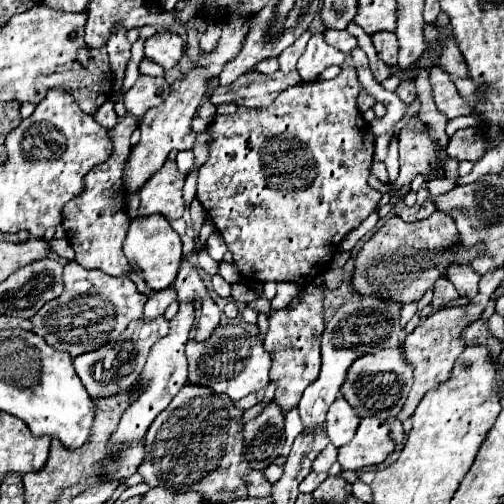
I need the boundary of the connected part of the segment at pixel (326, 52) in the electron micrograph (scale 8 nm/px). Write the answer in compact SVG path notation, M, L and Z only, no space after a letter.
M312 35L304 55L298 61L298 73L302 81L316 81L326 67L342 65L344 59L346 55L342 51L336 51L336 47L330 47L322 35Z

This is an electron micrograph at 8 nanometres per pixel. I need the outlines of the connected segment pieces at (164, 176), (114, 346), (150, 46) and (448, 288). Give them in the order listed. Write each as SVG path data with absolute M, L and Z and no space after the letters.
M166 161L152 179L144 183L140 189L140 209L138 215L152 215L162 213L168 221L180 219L186 205L182 199L182 187L184 187L186 175L176 169L174 161Z
M164 315L152 319L152 321L144 321L144 319L138 319L136 323L130 323L126 327L124 333L120 333L118 339L114 339L112 343L106 343L104 347L96 349L96 351L90 351L90 353L84 353L80 357L74 359L74 367L76 367L76 373L78 377L82 379L86 391L92 395L92 397L108 397L108 395L114 395L122 389L128 389L136 383L136 375L140 375L140 371L144 369L144 363L146 363L146 357L150 353L150 347L162 339L164 335L168 335L168 319Z
M162 31L162 33L156 33L150 39L146 39L144 51L146 51L146 57L152 59L154 63L162 65L164 69L172 69L184 53L184 41L176 33Z
M441 277L435 282L433 294L433 300L430 304L432 309L444 307L459 298L456 288L446 277Z

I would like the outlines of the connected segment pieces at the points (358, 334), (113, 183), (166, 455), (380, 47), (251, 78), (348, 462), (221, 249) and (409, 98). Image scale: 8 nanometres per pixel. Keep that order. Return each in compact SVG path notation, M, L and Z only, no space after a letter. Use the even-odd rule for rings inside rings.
M352 297L346 301L334 317L326 323L322 333L322 371L320 377L304 391L302 401L298 405L304 431L322 431L328 407L332 401L340 397L340 387L344 385L344 375L348 367L370 351L382 351L386 347L400 347L406 339L406 331L400 325L402 303L392 303L390 299L374 297Z
M126 115L120 119L120 123L114 129L110 129L114 153L106 163L88 171L88 175L84 177L84 181L86 181L84 193L78 195L76 199L72 199L64 207L62 227L66 229L68 241L72 243L74 251L76 251L76 263L80 263L86 269L100 269L100 271L114 275L114 277L128 275L138 285L138 291L144 293L146 297L150 297L152 295L150 287L130 267L130 263L126 261L126 257L122 253L122 243L126 239L126 231L130 225L130 217L126 213L126 189L124 189L124 181L122 181L122 171L124 171L124 163L126 163L130 149L132 149L130 135L136 127L138 127L136 117Z
M186 383L172 403L152 421L144 437L146 459L138 467L138 473L144 475L148 485L172 483L172 487L198 491L214 503L220 503L220 491L234 491L240 499L248 497L242 481L242 475L250 471L242 455L242 413L228 395Z
M382 31L382 33L372 35L372 41L374 41L374 47L376 47L380 61L384 61L388 67L394 67L398 63L398 39L396 39L396 35Z
M250 71L244 77L236 79L228 87L214 85L210 93L210 101L220 105L220 103L234 103L234 105L250 105L250 107L268 107L280 91L296 85L298 73L278 73L272 75L263 75L257 71ZM274 89L274 91L272 91ZM278 91L278 93L276 93ZM260 99L260 101L254 101Z
M364 417L354 439L338 449L338 463L342 469L362 469L364 465L378 465L396 449L386 421Z
M212 227L212 233L210 233L208 243L206 243L206 251L208 251L210 257L212 257L214 261L218 261L218 263L222 261L222 257L224 257L224 254L228 251L228 247L226 247L222 235L216 231L216 227Z
M402 81L396 95L404 101L404 103L412 103L416 99L416 89L414 89L414 81Z

